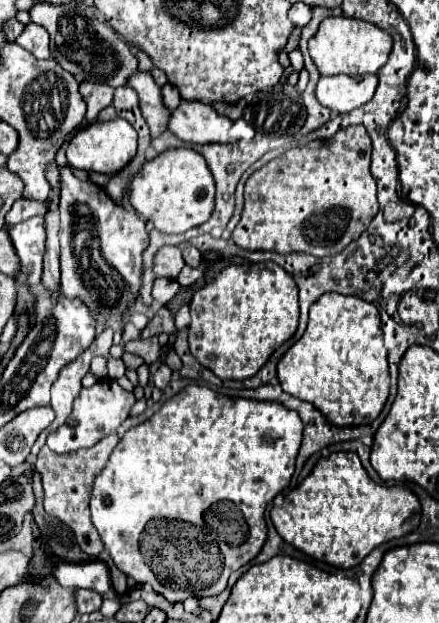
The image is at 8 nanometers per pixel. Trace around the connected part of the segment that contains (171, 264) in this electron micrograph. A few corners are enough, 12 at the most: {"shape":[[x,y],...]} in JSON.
{"shape":[[164,247],[154,257],[156,277],[176,279],[184,267],[180,247]]}

